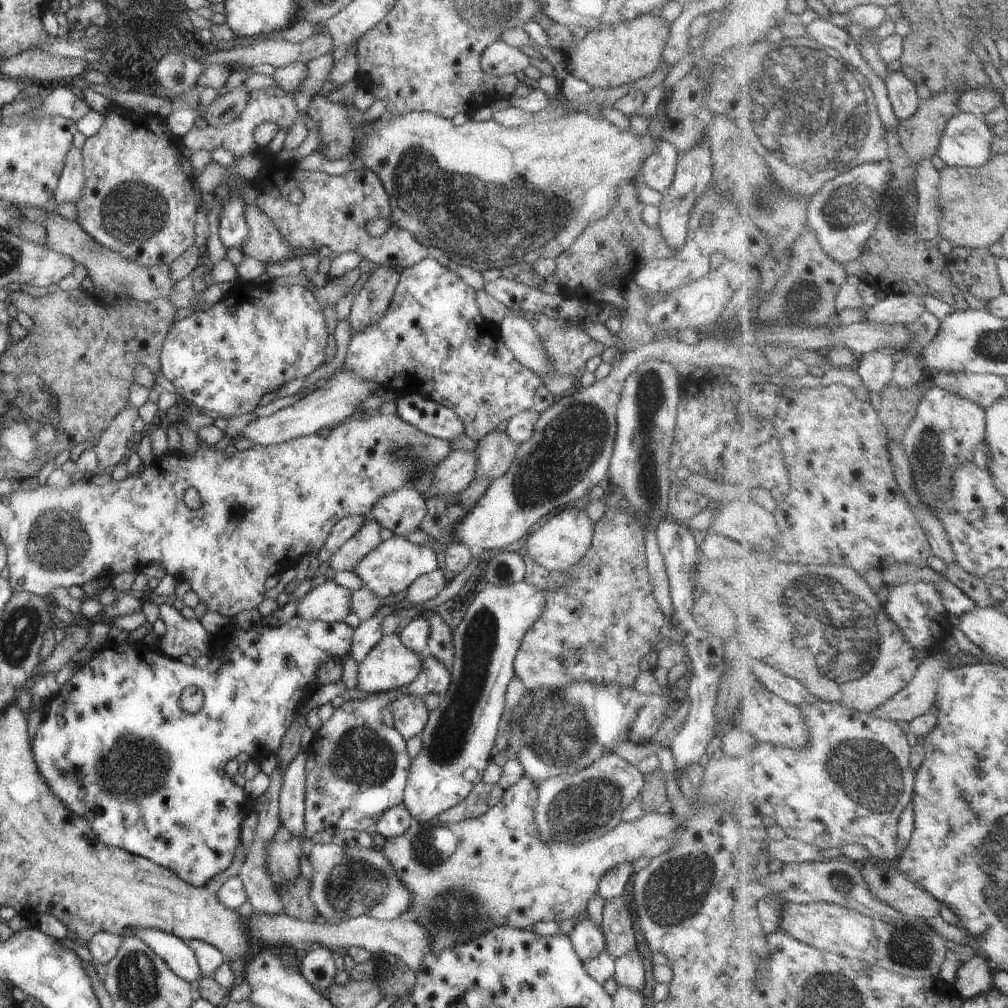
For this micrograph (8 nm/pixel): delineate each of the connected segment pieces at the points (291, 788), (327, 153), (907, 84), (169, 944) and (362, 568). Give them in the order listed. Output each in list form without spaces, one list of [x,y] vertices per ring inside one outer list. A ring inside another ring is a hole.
[[[299,751],[284,768],[283,784],[278,796],[279,824],[296,835],[309,839],[304,829],[304,762],[306,752]]]
[[[319,94],[310,99],[308,114],[319,129],[317,148],[325,159],[331,161],[340,159],[353,146],[353,132],[346,110],[340,99],[328,100]]]
[[[887,70],[884,78],[888,95],[890,96],[894,113],[898,118],[907,120],[917,112],[922,99],[917,96],[917,90],[911,79],[906,77],[906,74],[901,71]]]
[[[125,929],[124,937],[134,937],[143,942],[178,978],[191,983],[194,979],[201,977],[201,973],[196,964],[193,952],[182,939],[173,934],[162,932],[156,929]]]
[[[392,535],[389,539],[381,541],[370,553],[367,553],[352,570],[363,587],[375,593],[381,600],[387,596],[395,595],[400,590],[406,589],[411,582],[422,574],[437,569],[435,553],[429,547],[416,545],[404,537]]]

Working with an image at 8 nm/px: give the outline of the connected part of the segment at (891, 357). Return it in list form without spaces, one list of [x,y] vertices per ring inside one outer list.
[[[888,351],[865,353],[854,367],[869,391],[881,392],[893,383],[896,355]]]

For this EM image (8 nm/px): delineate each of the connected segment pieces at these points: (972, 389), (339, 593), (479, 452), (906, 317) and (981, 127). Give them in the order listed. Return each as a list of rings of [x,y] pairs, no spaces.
[[[942,372],[933,376],[931,382],[952,395],[971,399],[985,408],[995,404],[1005,395],[1005,385],[1001,375]]]
[[[325,577],[303,595],[295,616],[326,623],[341,621],[347,613],[351,612],[350,594],[352,592],[335,584],[333,579]]]
[[[496,428],[475,442],[476,467],[474,476],[493,482],[511,464],[518,444]]]
[[[912,293],[889,294],[869,308],[868,321],[904,325],[917,322],[928,310],[925,299]]]
[[[957,112],[943,128],[938,156],[952,167],[980,167],[993,158],[995,135],[982,116]]]

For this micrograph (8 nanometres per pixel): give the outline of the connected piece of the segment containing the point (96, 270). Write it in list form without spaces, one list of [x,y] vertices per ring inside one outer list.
[[[55,212],[47,214],[40,224],[45,231],[44,245],[56,253],[68,256],[75,264],[85,266],[94,290],[123,293],[131,299],[151,302],[167,296],[174,283],[168,273],[169,265],[142,267],[137,263],[132,263],[119,253],[111,252],[97,244],[75,219],[64,218]]]

